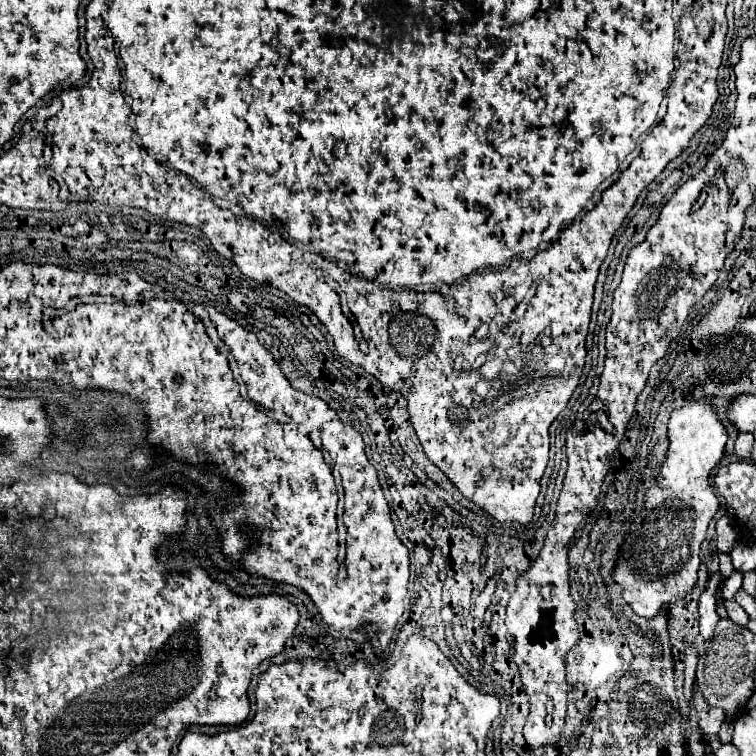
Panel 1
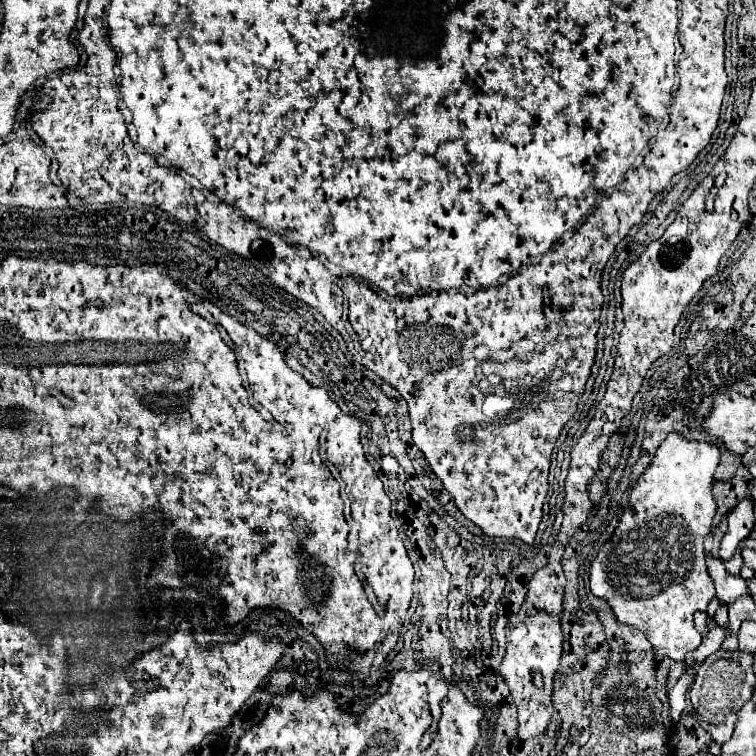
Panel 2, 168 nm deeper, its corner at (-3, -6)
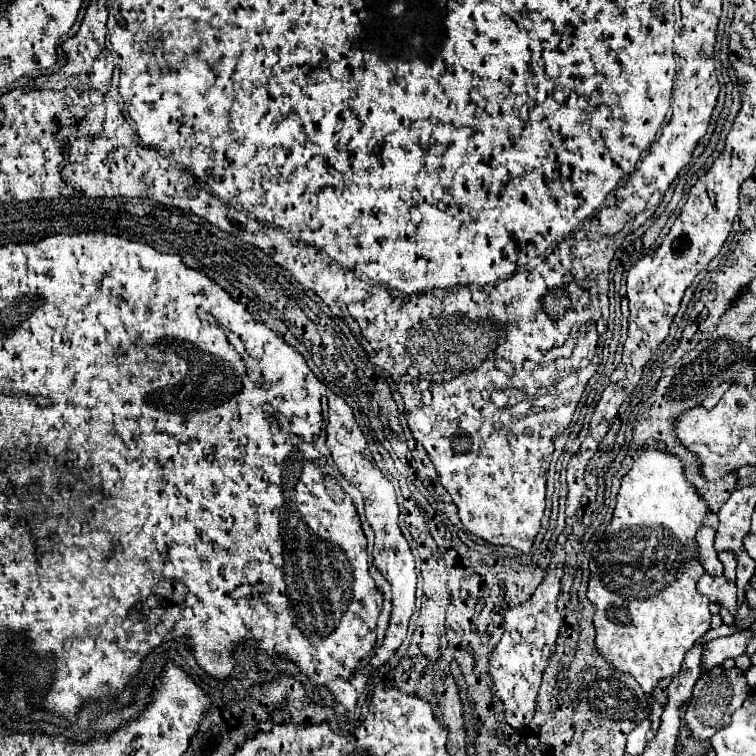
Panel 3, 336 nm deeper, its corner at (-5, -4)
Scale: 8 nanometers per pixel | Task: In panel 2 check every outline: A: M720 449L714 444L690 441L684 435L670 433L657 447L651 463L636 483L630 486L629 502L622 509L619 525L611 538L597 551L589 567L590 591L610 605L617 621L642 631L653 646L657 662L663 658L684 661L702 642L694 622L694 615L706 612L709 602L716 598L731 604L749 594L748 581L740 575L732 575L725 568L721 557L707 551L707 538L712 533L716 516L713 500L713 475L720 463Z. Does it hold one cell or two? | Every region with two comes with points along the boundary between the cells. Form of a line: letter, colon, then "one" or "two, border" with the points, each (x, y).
A: two, border (707, 551), (704, 554), (704, 559), (708, 574), (714, 585), (716, 597)

